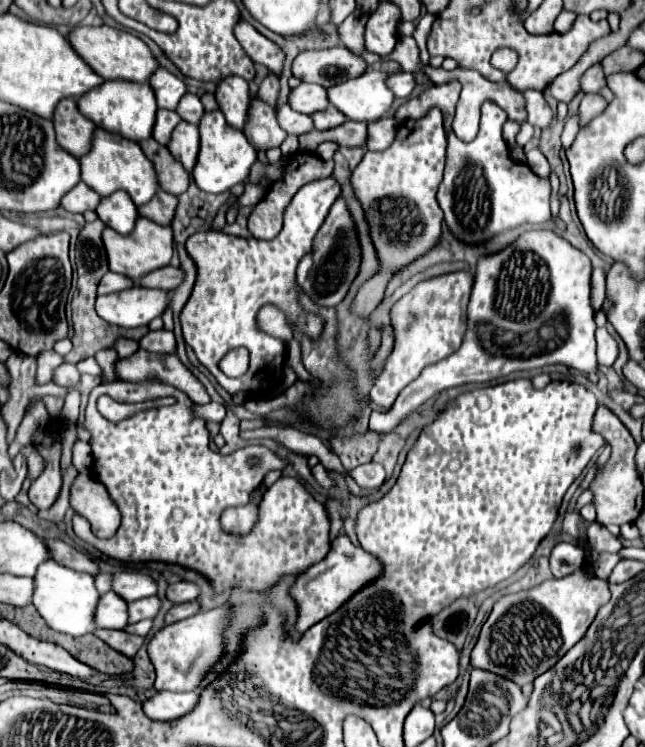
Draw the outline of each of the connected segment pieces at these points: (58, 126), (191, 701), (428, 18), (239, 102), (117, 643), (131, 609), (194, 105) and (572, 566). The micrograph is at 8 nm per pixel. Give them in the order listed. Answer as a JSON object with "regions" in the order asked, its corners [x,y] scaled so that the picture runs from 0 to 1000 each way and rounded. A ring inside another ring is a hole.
{"regions":[[[[116,131],[95,134],[85,142],[82,169],[88,179],[88,193],[101,198],[107,206],[126,212],[129,206],[138,203],[147,166],[119,147]]],[[[250,924],[222,940],[222,953],[234,964],[271,964],[274,959],[287,959],[305,942],[305,924],[296,926],[262,926]]],[[[667,17],[659,19],[654,24],[651,24],[640,46],[651,67],[651,80],[656,86],[662,86],[662,83],[665,83],[665,70],[662,70],[660,56],[662,48],[668,41],[668,36],[674,25],[676,20]]],[[[352,102],[336,110],[333,131],[336,131],[343,150],[349,153],[349,161],[361,171],[374,174],[386,155],[383,150],[386,150],[386,139],[389,139],[383,110],[371,102]]],[[[147,843],[144,849],[153,851],[166,865],[172,865],[175,870],[181,870],[200,881],[206,881],[222,862],[219,851],[206,851],[191,843]]],[[[231,798],[212,806],[200,806],[197,811],[197,822],[200,822],[200,835],[225,830],[225,827],[237,827],[247,817],[247,801],[243,798]]],[[[287,126],[274,142],[274,153],[287,161],[287,163],[296,163],[296,166],[305,166],[315,155],[315,139],[312,134],[302,129],[302,126]]],[[[867,726],[857,734],[851,752],[854,752],[854,766],[857,766],[860,774],[882,771],[904,755],[904,736],[895,728]]]]}

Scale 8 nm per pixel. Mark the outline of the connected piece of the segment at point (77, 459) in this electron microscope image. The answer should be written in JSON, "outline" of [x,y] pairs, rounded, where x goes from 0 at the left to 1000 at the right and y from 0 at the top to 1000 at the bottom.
{"outline":[[[116,592],[116,597],[113,597],[113,624],[122,632],[138,632],[141,610],[135,610],[135,594],[132,592]]]}

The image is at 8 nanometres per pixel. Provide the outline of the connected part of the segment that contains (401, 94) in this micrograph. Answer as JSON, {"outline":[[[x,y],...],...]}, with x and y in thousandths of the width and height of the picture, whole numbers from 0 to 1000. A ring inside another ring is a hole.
{"outline":[[[622,94],[622,96],[612,96],[600,104],[600,115],[616,131],[631,131],[643,115],[643,107],[640,107],[640,99]]]}

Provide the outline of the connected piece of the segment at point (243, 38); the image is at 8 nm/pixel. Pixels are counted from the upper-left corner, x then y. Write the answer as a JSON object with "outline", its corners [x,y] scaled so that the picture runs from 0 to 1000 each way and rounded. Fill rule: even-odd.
{"outline":[[[374,27],[364,35],[364,51],[374,56],[377,67],[383,70],[383,75],[392,83],[402,83],[402,86],[414,88],[420,96],[433,96],[436,94],[442,72],[436,70],[436,64],[429,59],[423,59],[408,46],[402,46],[389,32]]]}

